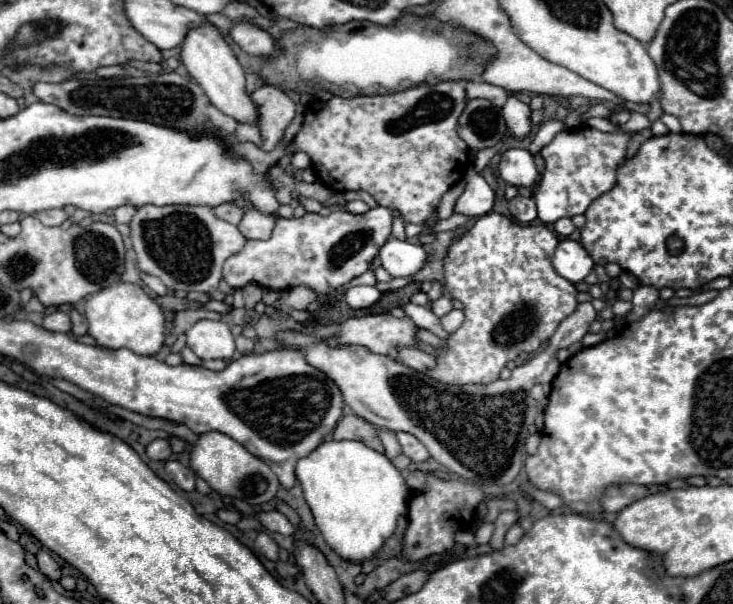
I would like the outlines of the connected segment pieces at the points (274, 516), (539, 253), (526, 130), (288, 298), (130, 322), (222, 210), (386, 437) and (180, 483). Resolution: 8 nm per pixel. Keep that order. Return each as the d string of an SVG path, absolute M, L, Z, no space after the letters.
M277 510L257 513L256 518L269 532L277 532L285 536L293 536L296 532L296 527Z
M487 213L483 217L477 219L477 223L459 239L455 239L449 249L447 249L447 255L445 255L445 287L447 291L451 293L453 299L459 299L463 305L465 305L465 321L461 323L461 327L457 331L453 331L447 339L445 339L445 345L437 349L437 355L435 355L435 361L437 365L433 369L427 369L425 373L431 375L433 379L437 379L439 383L447 383L447 385L469 385L469 383L491 383L495 379L499 379L499 373L501 369L507 365L507 361L513 361L519 353L527 351L527 353L535 353L541 343L545 343L557 329L557 325L575 311L577 307L577 289L571 281L563 279L551 265L551 257L555 253L555 247L557 247L559 239L557 235L545 227L545 225L517 225L513 223L509 217L501 215L501 213Z
M509 97L507 103L503 105L503 119L507 123L507 129L511 137L515 139L525 139L531 133L531 109L523 101Z
M293 287L293 289L287 289L283 293L283 297L279 299L279 307L281 307L281 315L289 313L291 309L299 309L303 311L311 301L315 301L317 295L315 291L311 291L309 287Z
M119 281L89 295L85 299L85 319L89 323L89 335L95 337L101 347L125 347L137 355L155 355L165 341L165 317L159 303L155 303L143 287L135 283Z
M223 203L223 205L219 205L219 207L215 209L215 213L217 213L221 219L225 219L225 221L229 221L229 223L233 223L233 225L239 225L239 221L243 219L243 215L245 215L247 209L251 209L251 203L245 203L245 207L237 207L235 203Z
M381 429L381 431L379 431L379 439L381 439L381 443L383 443L385 451L391 455L391 459L393 459L393 457L397 457L397 455L401 453L401 445L399 445L399 441L397 441L397 437L395 437L395 433L393 433L393 431Z
M167 461L167 471L165 473L169 475L169 479L179 489L183 489L183 491L193 491L195 489L195 473L189 467L181 465L179 461Z

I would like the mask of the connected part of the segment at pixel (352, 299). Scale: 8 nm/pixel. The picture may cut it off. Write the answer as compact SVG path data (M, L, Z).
M351 287L345 293L345 301L349 307L353 309L367 309L371 307L377 299L381 297L381 293L375 287Z

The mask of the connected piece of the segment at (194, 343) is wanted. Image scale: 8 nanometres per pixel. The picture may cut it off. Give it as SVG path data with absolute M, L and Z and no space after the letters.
M197 321L187 333L187 347L199 359L231 359L235 353L235 341L231 329L223 321Z

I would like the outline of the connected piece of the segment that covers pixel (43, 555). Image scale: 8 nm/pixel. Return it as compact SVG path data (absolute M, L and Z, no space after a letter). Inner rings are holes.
M41 549L41 551L37 553L37 565L39 565L39 571L41 571L45 577L49 577L51 581L59 581L59 579L61 579L61 567L59 567L59 563L49 555L49 551Z

